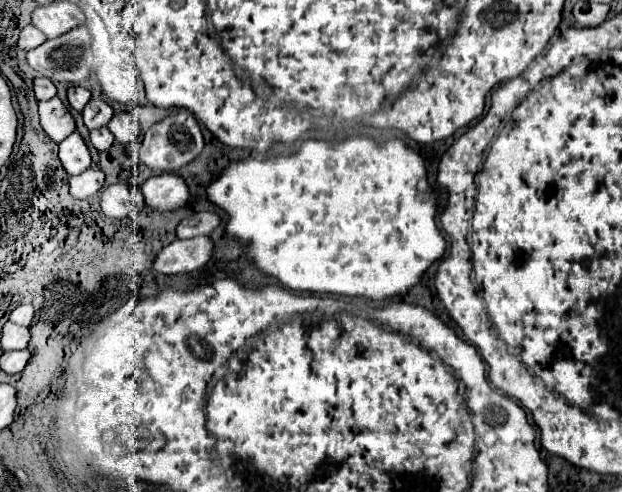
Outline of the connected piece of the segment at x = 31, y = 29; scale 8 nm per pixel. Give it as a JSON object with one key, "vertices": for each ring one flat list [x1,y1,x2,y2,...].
{"vertices":[[27,26,27,28,23,28,23,32,21,32,21,36,19,36,19,42,17,42,17,46,21,48,21,50,33,50,33,48,37,48,37,46,41,46,43,42,45,42,47,38,45,38,45,34,41,32,41,30,37,30,35,26]]}

